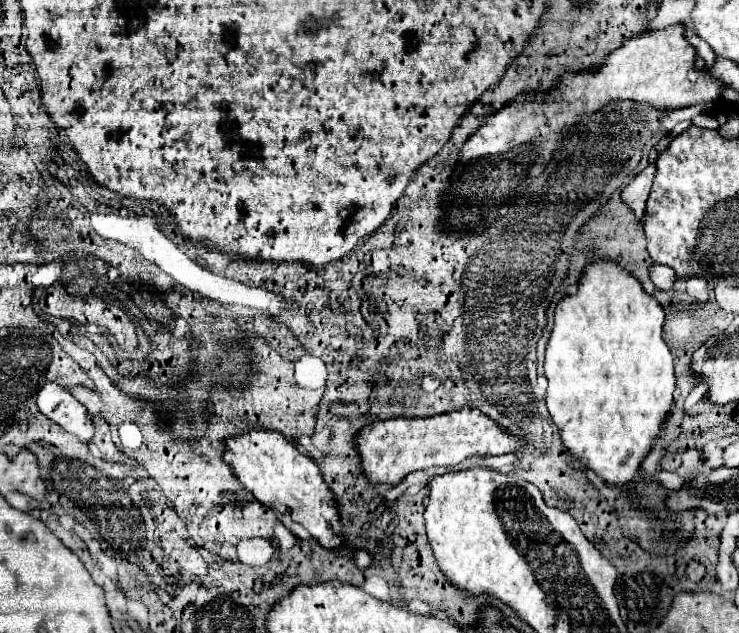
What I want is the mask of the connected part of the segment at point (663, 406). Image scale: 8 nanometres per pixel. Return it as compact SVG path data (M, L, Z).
M599 258L583 268L577 280L577 292L559 300L555 324L545 346L543 368L549 380L547 410L561 432L567 452L583 468L621 488L639 476L651 438L659 432L673 406L675 372L673 356L661 336L663 320L665 312L661 304L643 290L641 282L629 270L611 258Z

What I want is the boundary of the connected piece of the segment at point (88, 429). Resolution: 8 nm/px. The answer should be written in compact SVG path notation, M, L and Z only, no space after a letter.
M47 382L37 394L39 410L81 442L93 438L93 424L85 406L57 382Z

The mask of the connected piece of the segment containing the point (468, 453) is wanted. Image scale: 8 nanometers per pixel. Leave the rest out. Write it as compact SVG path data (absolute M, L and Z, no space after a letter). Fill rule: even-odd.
M463 408L455 412L445 412L429 418L395 418L385 422L373 422L361 428L353 436L355 448L359 452L359 462L363 476L371 484L399 484L409 472L427 470L433 466L457 466L473 456L503 456L507 452L521 450L527 444L491 420L477 408Z

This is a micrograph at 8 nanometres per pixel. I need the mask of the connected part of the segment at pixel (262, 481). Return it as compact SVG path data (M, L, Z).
M249 428L245 434L233 434L223 440L223 460L233 476L251 492L259 502L273 506L281 514L289 514L295 522L305 526L313 538L325 548L337 548L341 538L337 506L331 490L321 478L317 464L299 454L299 450L281 434L269 428Z

